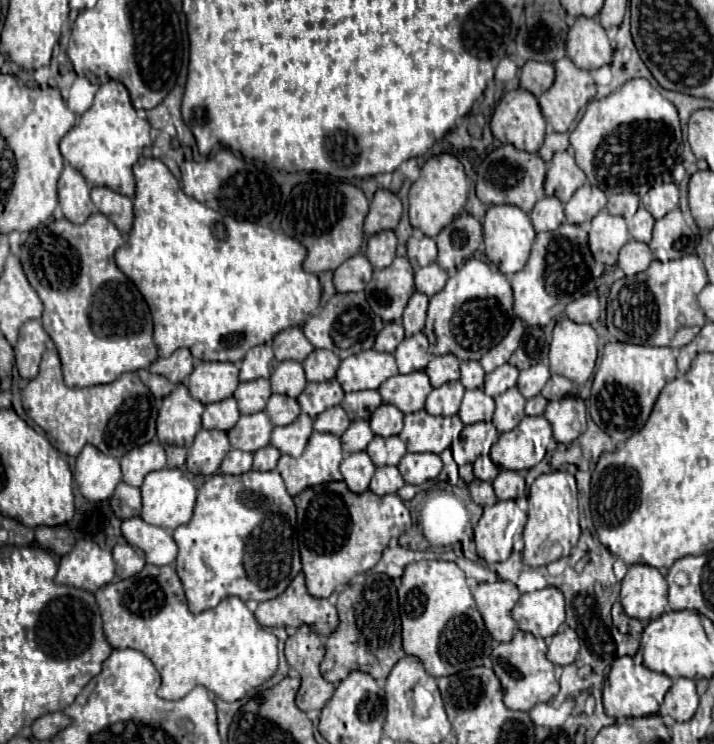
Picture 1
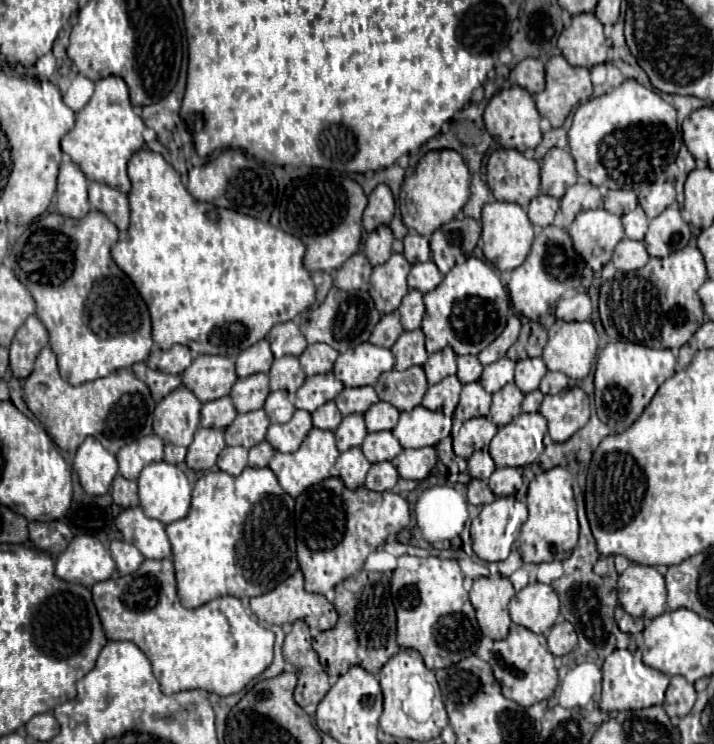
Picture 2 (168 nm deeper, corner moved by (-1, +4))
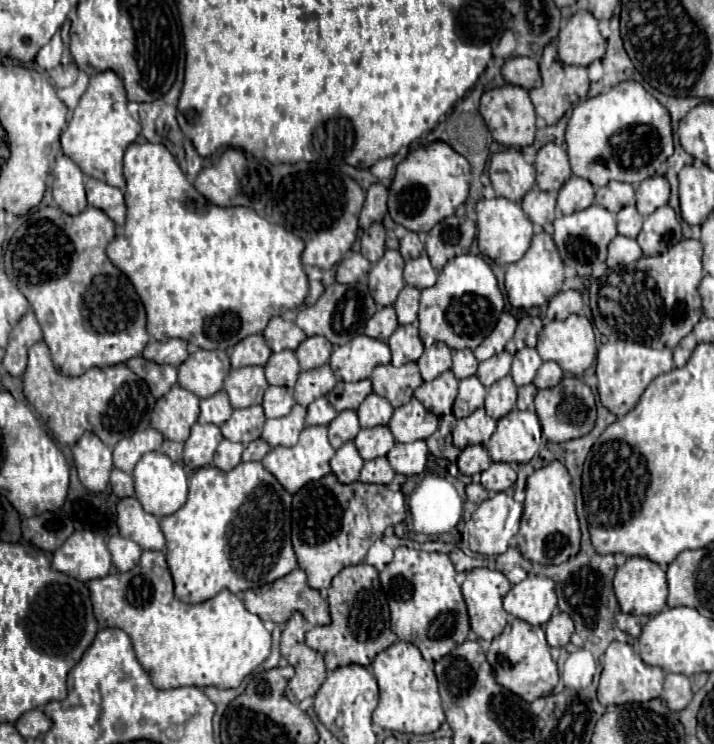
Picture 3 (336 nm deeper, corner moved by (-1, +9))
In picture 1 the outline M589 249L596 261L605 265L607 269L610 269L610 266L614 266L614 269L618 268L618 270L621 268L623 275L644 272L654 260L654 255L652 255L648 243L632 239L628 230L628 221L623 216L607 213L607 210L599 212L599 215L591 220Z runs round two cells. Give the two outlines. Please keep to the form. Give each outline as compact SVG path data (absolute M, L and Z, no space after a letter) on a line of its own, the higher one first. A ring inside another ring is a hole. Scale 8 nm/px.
M603 210L591 220L589 249L595 260L607 269L610 266L617 268L619 252L631 239L628 221L623 216L615 216Z
M631 239L619 252L617 268L623 270L623 275L639 274L649 268L652 260L654 255L648 243Z

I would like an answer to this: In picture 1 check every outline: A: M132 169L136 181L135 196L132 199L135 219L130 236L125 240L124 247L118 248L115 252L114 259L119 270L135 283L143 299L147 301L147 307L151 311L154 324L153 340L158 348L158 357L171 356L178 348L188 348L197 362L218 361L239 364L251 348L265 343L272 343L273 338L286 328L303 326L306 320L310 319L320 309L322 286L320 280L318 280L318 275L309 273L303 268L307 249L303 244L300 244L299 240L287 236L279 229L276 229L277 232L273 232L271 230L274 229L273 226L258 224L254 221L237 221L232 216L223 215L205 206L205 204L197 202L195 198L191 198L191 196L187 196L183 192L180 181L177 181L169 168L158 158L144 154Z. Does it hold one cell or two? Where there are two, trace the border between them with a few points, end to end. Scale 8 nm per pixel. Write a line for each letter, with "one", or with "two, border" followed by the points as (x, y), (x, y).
A: one

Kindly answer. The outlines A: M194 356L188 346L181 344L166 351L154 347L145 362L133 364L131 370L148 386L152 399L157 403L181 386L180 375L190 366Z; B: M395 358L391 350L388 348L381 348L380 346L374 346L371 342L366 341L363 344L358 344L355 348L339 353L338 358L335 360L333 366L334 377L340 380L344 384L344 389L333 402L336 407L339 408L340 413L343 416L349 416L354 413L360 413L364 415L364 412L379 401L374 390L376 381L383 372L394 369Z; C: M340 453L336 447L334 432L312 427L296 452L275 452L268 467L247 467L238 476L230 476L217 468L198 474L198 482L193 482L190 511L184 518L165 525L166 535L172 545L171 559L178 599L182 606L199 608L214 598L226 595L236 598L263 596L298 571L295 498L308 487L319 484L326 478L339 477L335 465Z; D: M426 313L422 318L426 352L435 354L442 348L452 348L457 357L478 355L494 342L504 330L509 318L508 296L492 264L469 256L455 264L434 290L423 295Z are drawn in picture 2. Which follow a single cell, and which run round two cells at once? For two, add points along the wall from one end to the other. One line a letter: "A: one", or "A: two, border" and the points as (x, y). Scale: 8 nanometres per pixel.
A: two, border (145, 362), (152, 368), (179, 376)
B: two, border (372, 386), (358, 386), (345, 387)
C: two, border (269, 466), (279, 485), (294, 499)
D: one

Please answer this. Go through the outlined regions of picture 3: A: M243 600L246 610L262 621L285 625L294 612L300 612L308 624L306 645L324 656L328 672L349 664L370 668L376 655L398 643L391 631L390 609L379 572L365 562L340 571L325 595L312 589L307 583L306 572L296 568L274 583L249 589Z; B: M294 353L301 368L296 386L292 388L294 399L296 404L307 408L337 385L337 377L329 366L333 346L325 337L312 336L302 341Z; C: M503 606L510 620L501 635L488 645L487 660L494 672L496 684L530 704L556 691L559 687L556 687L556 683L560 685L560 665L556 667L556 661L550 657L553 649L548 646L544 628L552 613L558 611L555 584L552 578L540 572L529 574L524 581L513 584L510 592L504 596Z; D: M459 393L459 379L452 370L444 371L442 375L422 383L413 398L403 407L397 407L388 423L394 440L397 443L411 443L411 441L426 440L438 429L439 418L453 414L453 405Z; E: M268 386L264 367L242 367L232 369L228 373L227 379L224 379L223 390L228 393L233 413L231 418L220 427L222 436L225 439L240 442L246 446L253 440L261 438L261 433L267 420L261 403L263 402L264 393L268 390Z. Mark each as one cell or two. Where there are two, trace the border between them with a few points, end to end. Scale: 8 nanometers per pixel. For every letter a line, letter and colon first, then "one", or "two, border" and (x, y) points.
A: two, border (325, 594), (330, 621), (327, 624), (311, 625), (308, 627)
B: two, border (328, 364), (314, 368), (301, 371)
C: two, border (510, 618), (520, 618), (531, 624), (543, 627)
D: two, border (413, 398), (417, 398), (438, 418)
E: two, border (261, 404), (247, 406), (233, 409)

